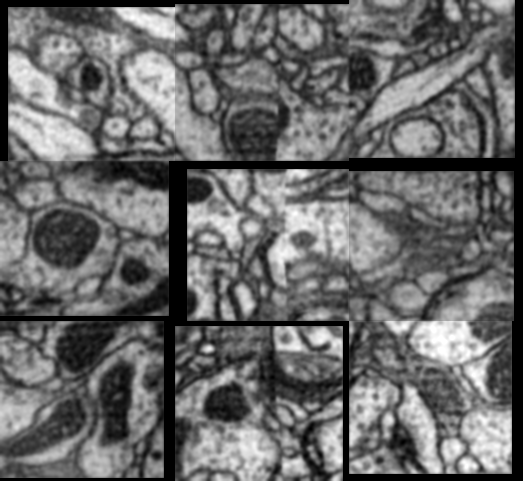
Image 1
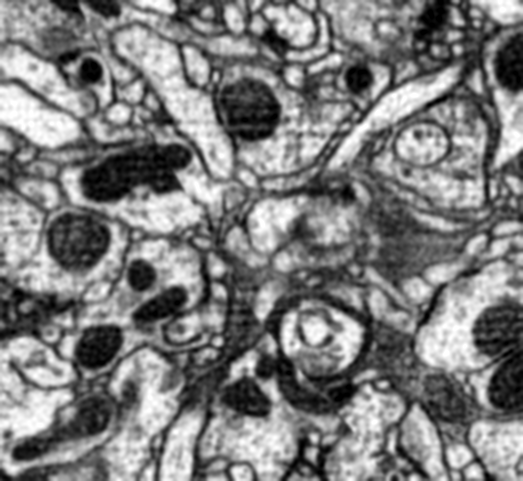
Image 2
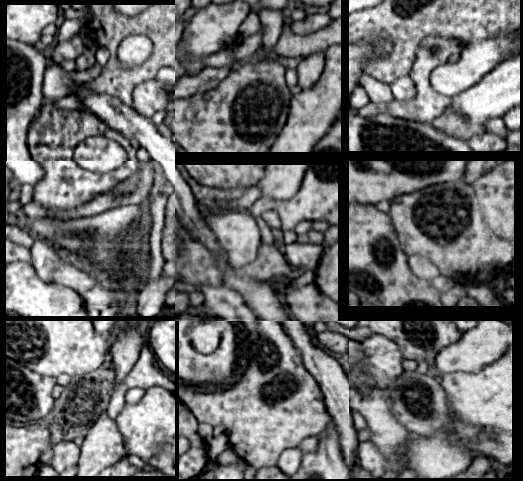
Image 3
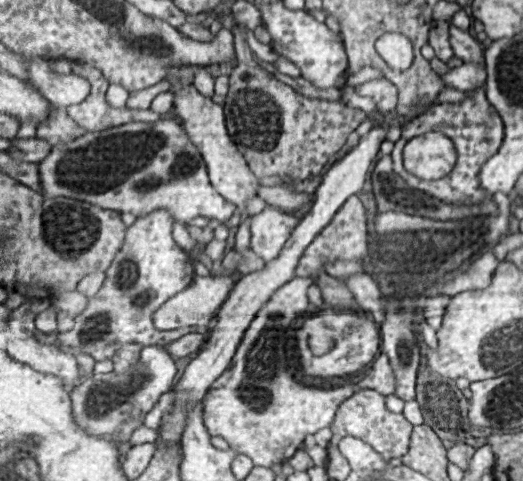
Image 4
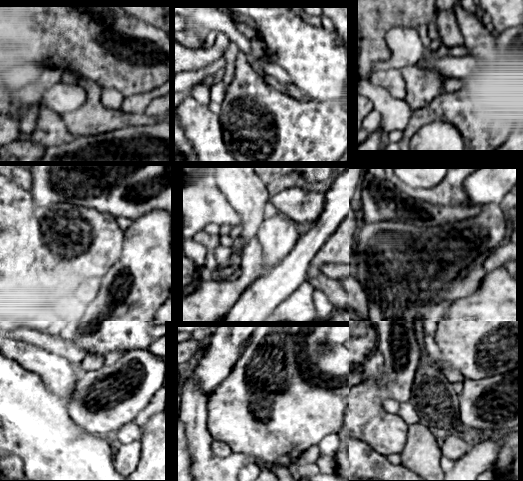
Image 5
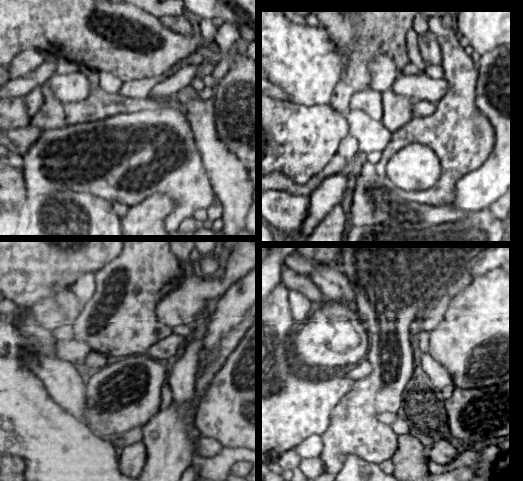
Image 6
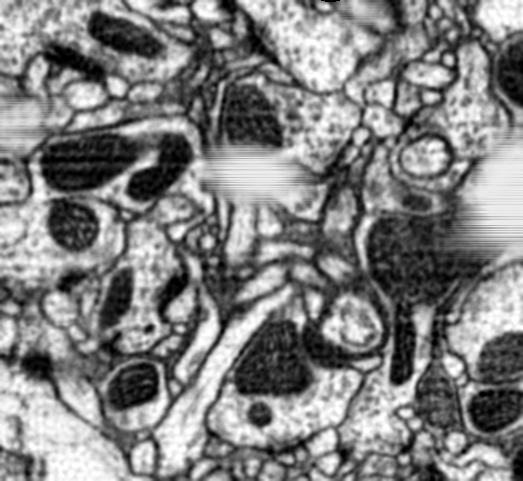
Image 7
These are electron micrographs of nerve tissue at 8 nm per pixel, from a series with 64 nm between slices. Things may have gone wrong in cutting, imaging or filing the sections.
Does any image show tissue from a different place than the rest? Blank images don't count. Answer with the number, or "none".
none

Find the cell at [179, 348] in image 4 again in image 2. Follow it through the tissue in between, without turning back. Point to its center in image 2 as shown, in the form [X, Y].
[206, 355]

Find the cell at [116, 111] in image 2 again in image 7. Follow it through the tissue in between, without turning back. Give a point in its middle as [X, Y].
[118, 87]

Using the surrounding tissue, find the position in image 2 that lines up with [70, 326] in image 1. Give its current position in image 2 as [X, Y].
[86, 328]

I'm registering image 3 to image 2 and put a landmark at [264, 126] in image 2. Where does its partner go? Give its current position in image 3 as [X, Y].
[243, 128]

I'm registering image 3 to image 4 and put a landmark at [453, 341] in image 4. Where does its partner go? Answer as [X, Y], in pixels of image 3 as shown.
[74, 336]

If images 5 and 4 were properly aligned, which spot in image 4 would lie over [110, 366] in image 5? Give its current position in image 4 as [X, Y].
[120, 367]

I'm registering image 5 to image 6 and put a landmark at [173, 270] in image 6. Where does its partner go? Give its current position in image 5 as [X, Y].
[188, 276]

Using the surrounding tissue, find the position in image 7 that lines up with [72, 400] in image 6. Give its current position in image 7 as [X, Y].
[79, 399]

